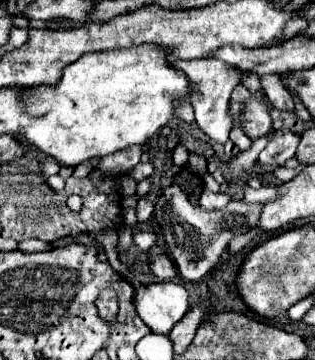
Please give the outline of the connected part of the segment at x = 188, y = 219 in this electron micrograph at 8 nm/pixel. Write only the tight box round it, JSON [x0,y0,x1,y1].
[153,186,261,282]

